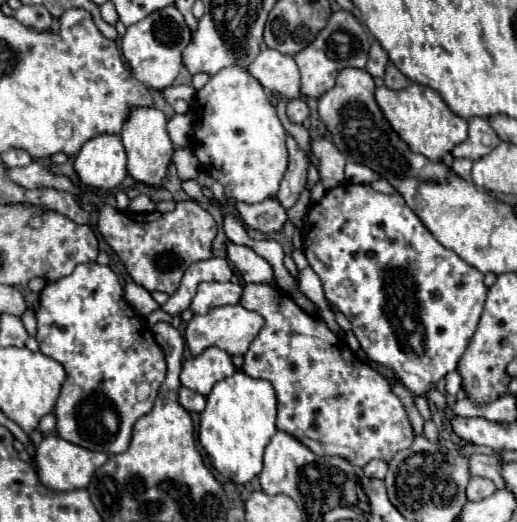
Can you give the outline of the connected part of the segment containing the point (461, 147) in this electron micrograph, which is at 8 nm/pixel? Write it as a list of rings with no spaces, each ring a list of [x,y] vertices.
[[[472,117],[472,119],[468,119],[468,139],[458,143],[452,149],[452,155],[476,161],[476,159],[488,155],[498,143],[500,143],[500,139],[494,133],[488,119]]]

